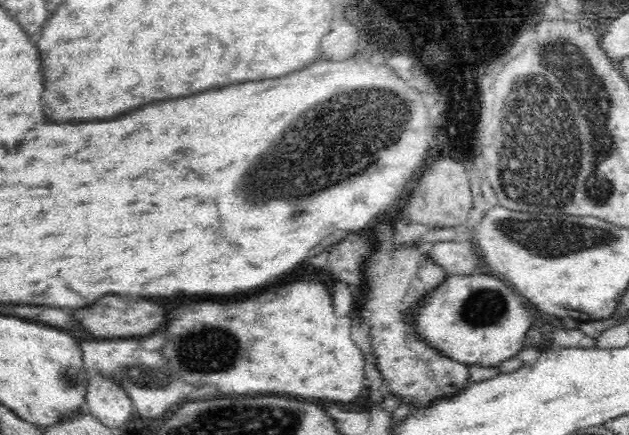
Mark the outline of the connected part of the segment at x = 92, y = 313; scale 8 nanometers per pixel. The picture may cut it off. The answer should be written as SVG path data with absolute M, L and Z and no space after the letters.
M107 294L103 298L99 298L97 302L93 302L91 306L87 308L79 308L79 310L73 310L71 316L75 318L75 322L99 336L101 339L121 339L121 338L140 338L143 336L151 335L153 330L157 330L159 326L165 324L165 310L157 304L151 304L151 302L129 302L125 300L123 296L117 296L117 294Z

